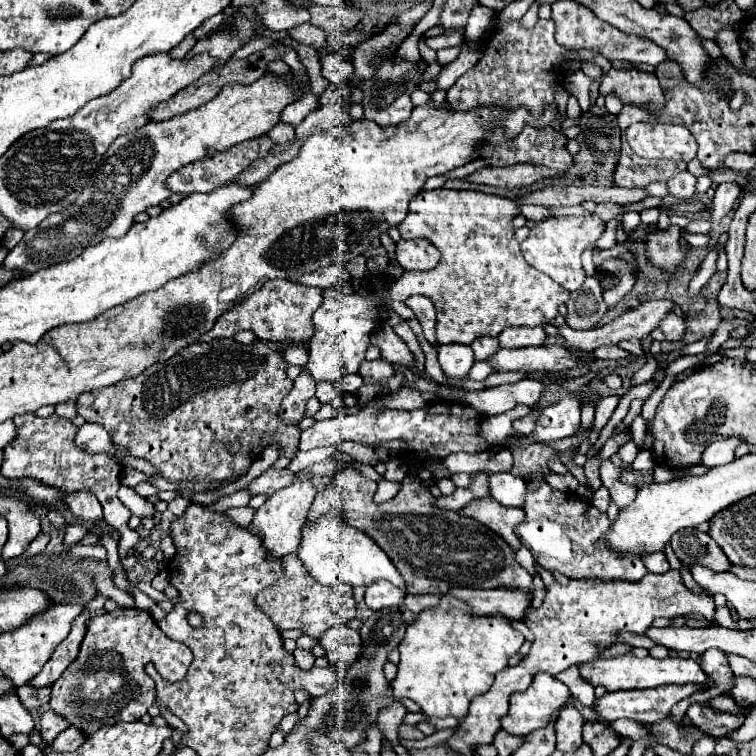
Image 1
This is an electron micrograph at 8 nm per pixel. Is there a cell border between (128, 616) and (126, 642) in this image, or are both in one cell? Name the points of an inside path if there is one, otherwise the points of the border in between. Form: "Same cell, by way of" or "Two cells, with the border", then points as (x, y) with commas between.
Same cell, by way of (131, 629)

